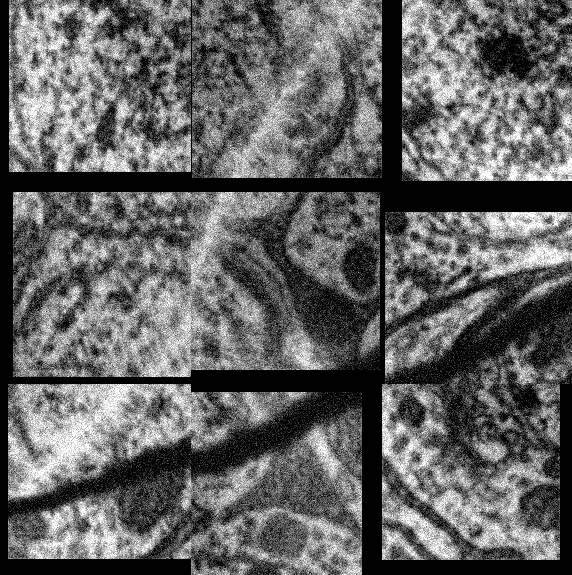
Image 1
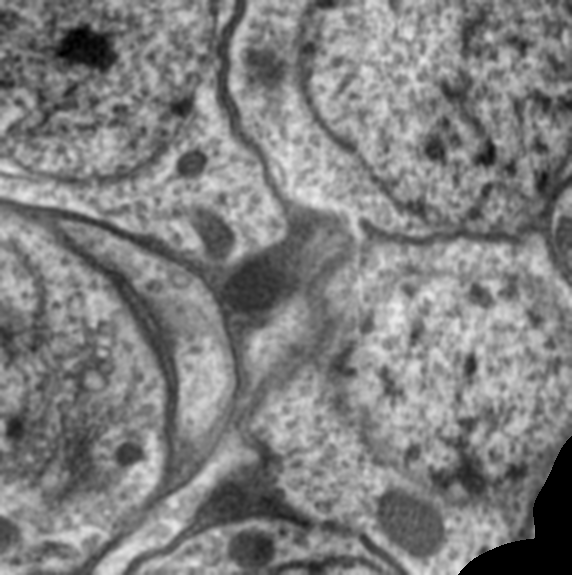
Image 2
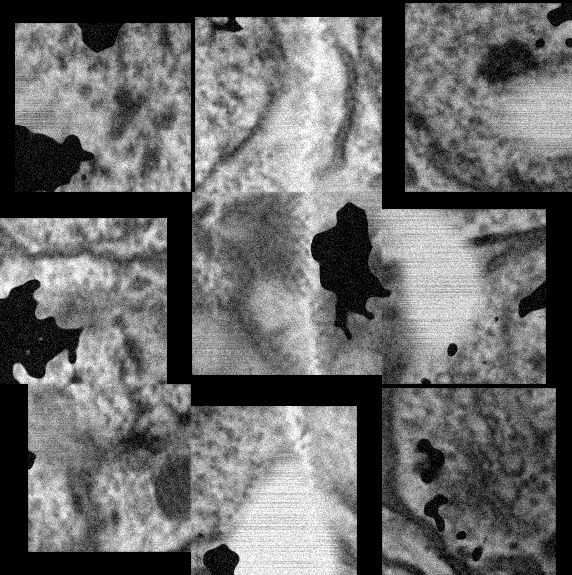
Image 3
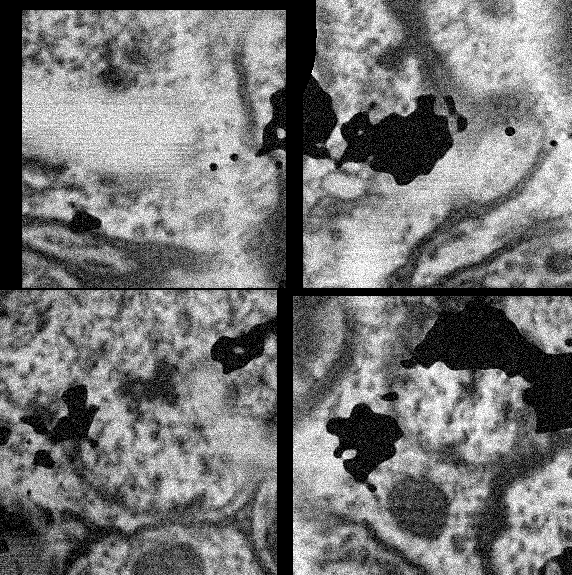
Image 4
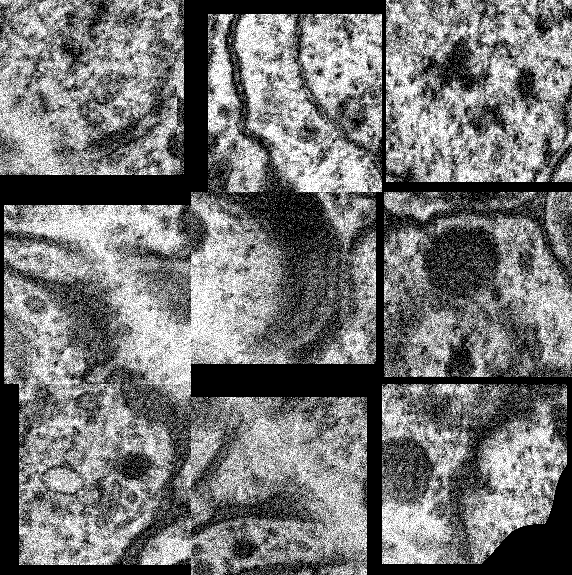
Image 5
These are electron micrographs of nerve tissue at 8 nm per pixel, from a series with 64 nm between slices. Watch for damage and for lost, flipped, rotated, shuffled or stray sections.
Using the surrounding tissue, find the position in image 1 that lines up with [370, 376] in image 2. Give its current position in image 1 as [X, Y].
[191, 424]

